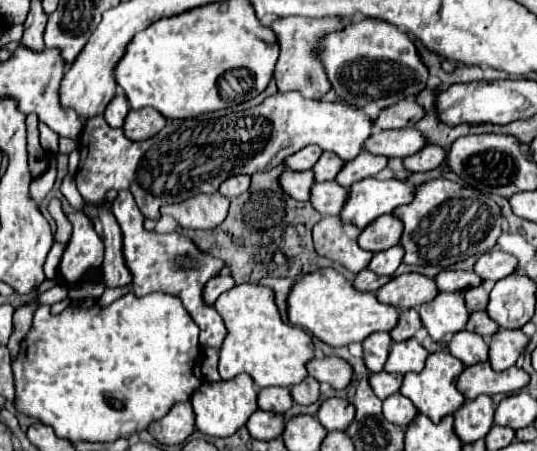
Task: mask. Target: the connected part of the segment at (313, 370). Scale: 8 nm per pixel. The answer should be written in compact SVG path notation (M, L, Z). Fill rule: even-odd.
M313 358L309 364L307 364L307 374L319 382L327 382L331 384L333 388L341 390L349 384L349 378L353 374L351 366L343 360L343 358Z

